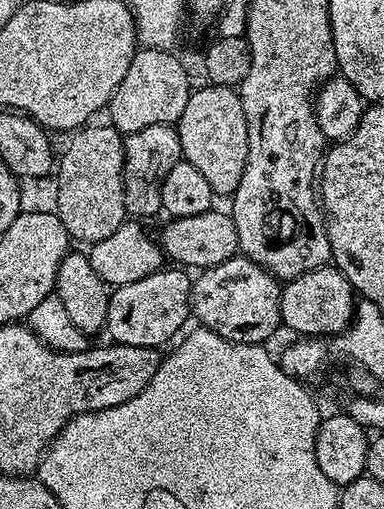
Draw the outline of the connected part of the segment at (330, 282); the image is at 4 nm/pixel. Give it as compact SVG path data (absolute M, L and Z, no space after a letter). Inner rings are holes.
M327 264L304 276L289 279L282 286L280 300L281 325L295 330L298 336L337 336L354 320L356 313L356 291L341 270Z

